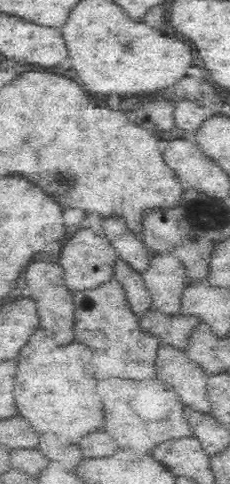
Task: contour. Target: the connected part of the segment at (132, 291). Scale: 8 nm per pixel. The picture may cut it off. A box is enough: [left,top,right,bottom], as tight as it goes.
[113,259,151,315]

